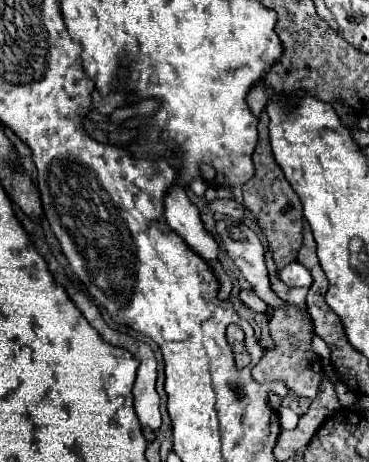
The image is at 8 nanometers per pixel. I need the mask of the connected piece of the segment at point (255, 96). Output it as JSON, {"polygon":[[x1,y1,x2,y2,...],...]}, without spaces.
{"polygon":[[259,83,257,87,253,87,251,89,251,93,249,93,249,107,251,107,251,111,259,117,259,113,261,113,261,109,265,107,265,103,267,103,267,93,265,93,265,89,263,89,263,83]]}

